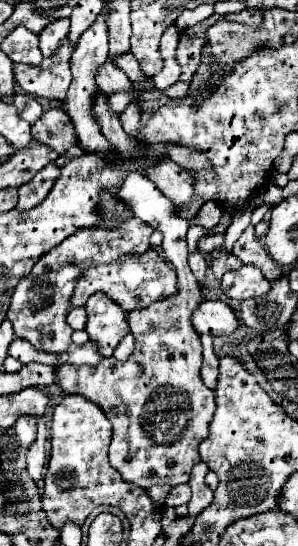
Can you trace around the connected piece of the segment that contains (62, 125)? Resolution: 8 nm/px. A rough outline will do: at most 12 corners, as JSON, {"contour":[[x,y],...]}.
{"contour":[[61,108],[45,112],[33,138],[59,154],[71,148],[75,126]]}

